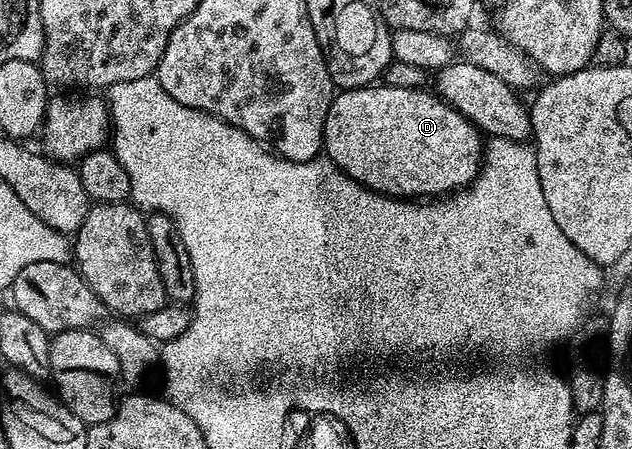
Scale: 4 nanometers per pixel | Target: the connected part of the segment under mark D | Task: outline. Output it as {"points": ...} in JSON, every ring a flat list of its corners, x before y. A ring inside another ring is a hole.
{"points":[[376,83,363,89,344,89,332,96,329,115,325,115,323,149,326,156,345,175,387,197,439,199,467,188,483,164,484,148,485,141,479,130,426,88,408,91,405,87]]}

